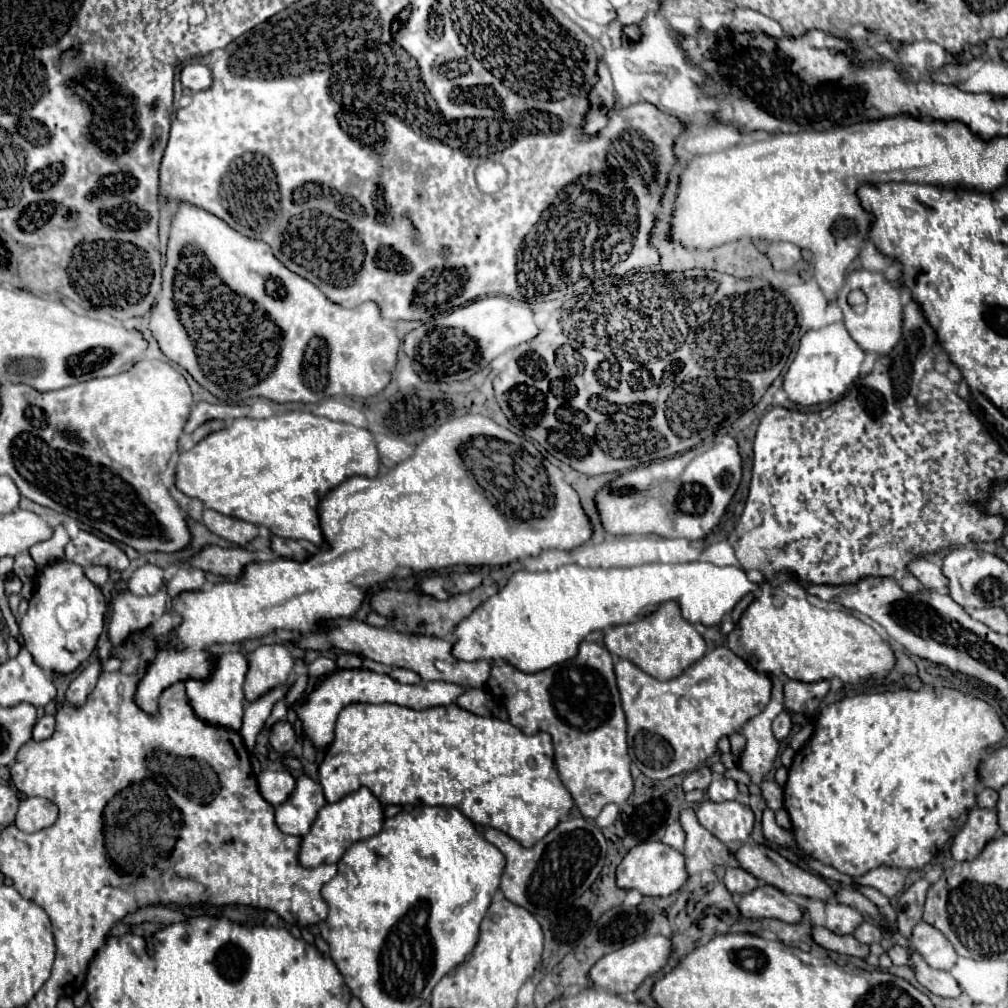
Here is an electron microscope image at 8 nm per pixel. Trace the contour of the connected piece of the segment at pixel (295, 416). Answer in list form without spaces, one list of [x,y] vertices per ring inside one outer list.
[[[289,411],[269,419],[235,419],[229,427],[209,433],[177,461],[175,487],[199,499],[207,509],[265,525],[283,539],[323,543],[317,505],[327,491],[353,475],[375,477],[379,453],[373,435],[349,423],[329,421],[313,413]]]

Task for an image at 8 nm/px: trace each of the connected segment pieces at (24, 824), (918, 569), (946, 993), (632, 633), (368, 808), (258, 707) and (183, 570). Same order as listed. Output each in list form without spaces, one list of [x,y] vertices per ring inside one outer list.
[[[27,797],[27,799],[21,799],[21,803],[19,803],[15,825],[23,833],[35,833],[35,831],[41,831],[41,829],[53,825],[55,819],[57,819],[55,803],[51,803],[49,799],[43,799],[43,797]]]
[[[921,557],[921,559],[913,559],[907,567],[927,589],[945,589],[947,587],[947,577],[943,577],[943,571],[939,565],[935,565],[933,561]]]
[[[917,951],[909,957],[909,965],[913,967],[915,971],[915,977],[917,981],[927,987],[931,993],[939,995],[939,997],[959,997],[961,995],[961,989],[957,985],[957,981],[951,977],[949,971],[937,971],[937,969],[931,969],[919,955]]]
[[[673,601],[663,603],[655,613],[643,617],[641,621],[607,629],[605,647],[611,651],[611,655],[635,663],[641,671],[659,681],[679,677],[679,673],[683,673],[695,661],[699,661],[707,649],[703,637],[695,631],[695,627],[689,621],[681,617],[681,611]]]
[[[363,787],[355,793],[345,795],[337,803],[327,803],[319,811],[311,831],[301,839],[299,863],[303,867],[319,867],[323,863],[337,863],[353,843],[359,843],[359,841],[365,841],[367,837],[377,835],[383,827],[383,821],[385,821],[385,815],[383,815],[381,801],[369,789],[363,789]]]
[[[283,685],[279,689],[273,689],[271,693],[263,695],[259,701],[253,701],[249,703],[249,707],[245,709],[245,715],[243,715],[243,727],[241,727],[241,737],[245,741],[245,747],[249,751],[253,751],[255,747],[255,741],[257,741],[257,735],[261,733],[261,729],[265,727],[265,721],[269,719],[271,715],[271,707],[275,701],[283,699],[285,693],[289,691],[289,685]]]
[[[179,567],[179,571],[175,573],[175,577],[169,581],[167,591],[169,595],[179,595],[183,591],[197,591],[205,587],[205,573],[201,569],[193,569],[193,567]]]

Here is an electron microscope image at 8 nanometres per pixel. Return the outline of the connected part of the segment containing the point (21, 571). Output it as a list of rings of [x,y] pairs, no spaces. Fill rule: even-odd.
[[[21,553],[21,555],[15,557],[15,575],[17,575],[23,583],[32,581],[37,570],[37,565],[28,553]]]

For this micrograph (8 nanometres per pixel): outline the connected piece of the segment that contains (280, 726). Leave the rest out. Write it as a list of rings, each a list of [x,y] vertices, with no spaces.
[[[277,721],[271,729],[269,729],[269,743],[271,747],[285,755],[293,749],[295,745],[295,731],[293,731],[293,725],[289,721]]]

